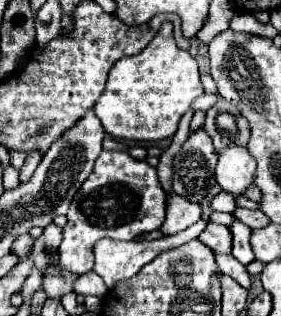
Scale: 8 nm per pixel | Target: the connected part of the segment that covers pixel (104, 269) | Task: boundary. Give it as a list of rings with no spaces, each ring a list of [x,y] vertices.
[[[199,220],[197,224],[189,226],[187,230],[177,232],[177,234],[173,234],[173,236],[165,236],[165,238],[161,238],[161,240],[139,240],[139,242],[133,240],[133,242],[123,242],[123,240],[101,238],[101,240],[95,244],[95,248],[93,248],[93,254],[95,254],[95,268],[93,268],[93,270],[105,280],[107,288],[113,290],[119,280],[127,280],[127,278],[135,276],[135,274],[137,274],[145,264],[149,264],[157,254],[161,254],[161,252],[167,250],[167,248],[177,248],[177,246],[181,246],[181,244],[185,244],[185,242],[197,238],[205,228],[207,228],[207,220]]]

